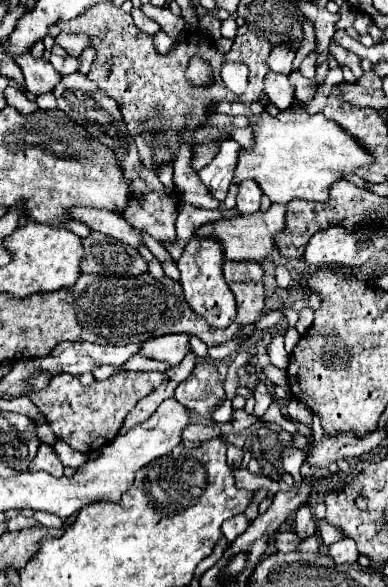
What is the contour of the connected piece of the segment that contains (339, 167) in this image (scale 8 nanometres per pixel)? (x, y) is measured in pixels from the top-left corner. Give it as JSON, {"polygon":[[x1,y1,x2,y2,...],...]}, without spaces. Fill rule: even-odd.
{"polygon":[[304,102,294,104,274,118,266,112,254,116,250,124,254,126,256,144,252,150,240,150,232,182,240,184,252,178,272,202,286,204,294,198,326,202,332,184,342,180,344,174,354,174,364,166,372,166,372,154,358,138,352,138,342,126,324,118,322,112,312,114]]}

